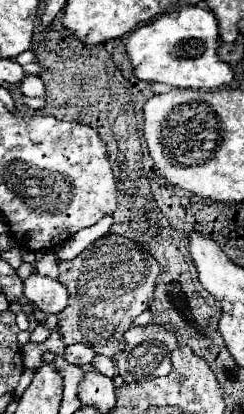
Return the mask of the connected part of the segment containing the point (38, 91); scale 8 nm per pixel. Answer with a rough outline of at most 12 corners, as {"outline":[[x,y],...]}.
{"outline":[[23,77],[19,91],[27,97],[45,95],[41,77]]}

